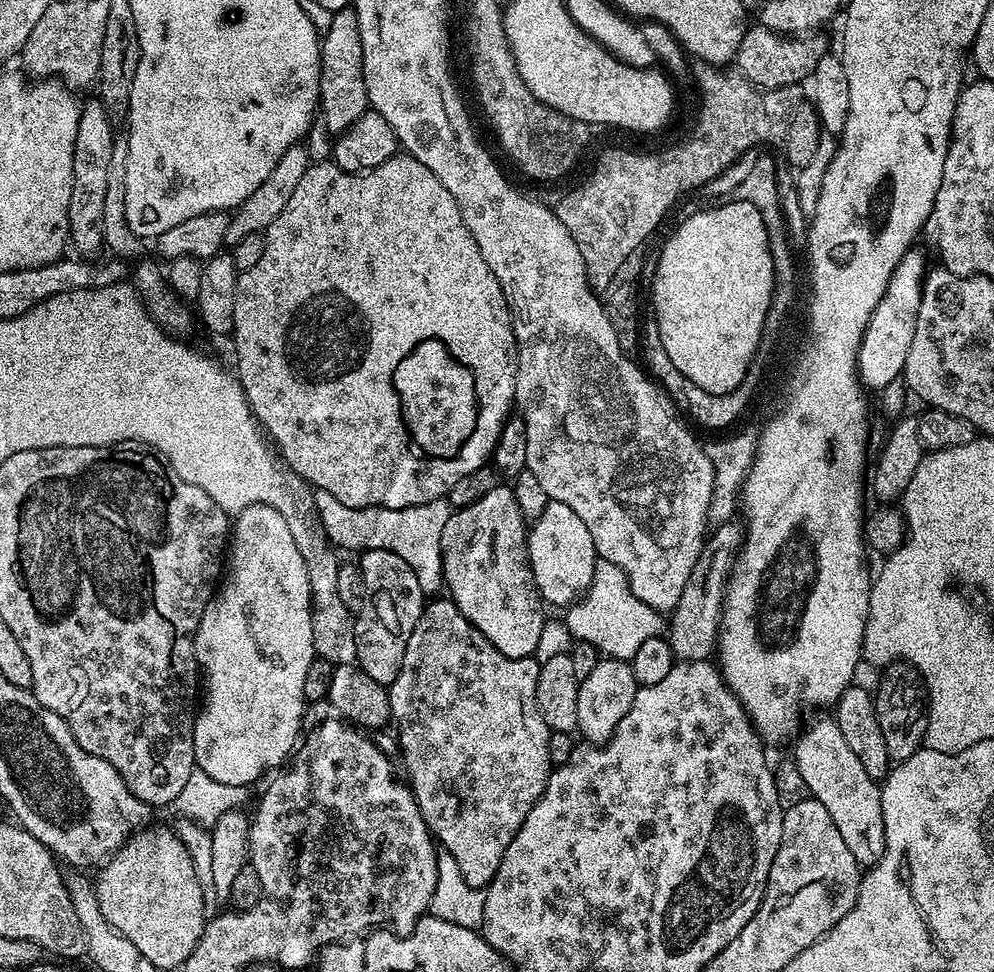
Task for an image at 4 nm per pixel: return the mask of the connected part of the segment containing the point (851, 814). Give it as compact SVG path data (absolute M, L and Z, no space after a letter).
M835 719L816 720L795 737L796 772L802 783L808 787L807 795L826 806L838 834L846 841L850 854L857 864L874 866L882 858L886 838L882 822L882 798L880 784L858 762L854 750L846 742L846 734L838 730Z

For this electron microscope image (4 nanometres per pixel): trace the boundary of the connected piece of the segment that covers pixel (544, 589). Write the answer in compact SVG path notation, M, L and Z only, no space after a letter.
M549 500L546 509L533 521L528 533L528 559L541 599L549 605L569 607L584 595L596 569L596 547L585 522L564 502Z

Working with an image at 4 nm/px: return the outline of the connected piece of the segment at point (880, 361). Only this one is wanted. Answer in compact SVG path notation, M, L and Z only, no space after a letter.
M916 246L909 248L898 266L894 266L886 294L882 294L882 302L878 302L874 314L870 314L870 322L856 354L860 379L865 389L882 390L890 382L901 379L906 354L910 354L910 342L914 342L914 326L918 318L918 306L922 302L926 275L924 256L918 249Z

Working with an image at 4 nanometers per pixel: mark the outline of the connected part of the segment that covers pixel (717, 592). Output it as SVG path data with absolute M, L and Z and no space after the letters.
M721 524L715 529L716 533L713 531L705 539L702 554L682 590L682 598L678 598L670 613L666 624L666 639L677 661L707 660L713 655L720 618L724 611L726 581L742 548L742 528L737 524Z

